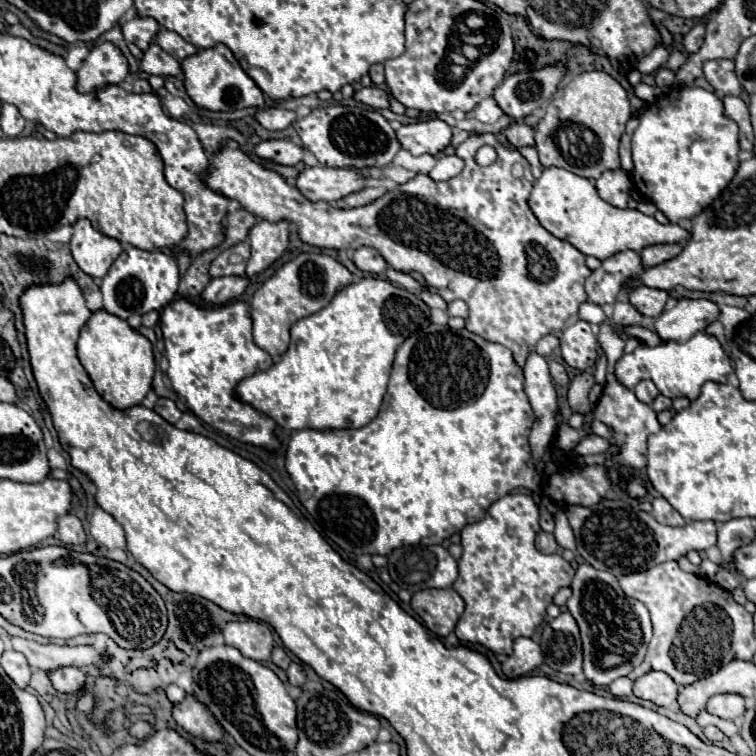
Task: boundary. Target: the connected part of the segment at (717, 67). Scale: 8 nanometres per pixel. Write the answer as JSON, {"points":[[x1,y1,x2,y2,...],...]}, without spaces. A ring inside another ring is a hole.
{"points":[[730,59,706,61,702,71,706,81,714,87,718,95,740,95,742,85,734,73,734,61]]}

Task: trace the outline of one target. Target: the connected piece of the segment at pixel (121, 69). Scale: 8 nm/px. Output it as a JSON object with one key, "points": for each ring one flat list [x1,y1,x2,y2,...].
{"points":[[112,43,94,45,78,75,78,91,94,91,108,83,122,83,128,77,128,61]]}

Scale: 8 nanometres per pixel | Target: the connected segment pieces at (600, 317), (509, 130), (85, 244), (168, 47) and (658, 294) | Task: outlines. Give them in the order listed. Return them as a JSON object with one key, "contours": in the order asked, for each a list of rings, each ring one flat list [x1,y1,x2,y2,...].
{"contours":[[[588,301,580,305,578,317,580,317,580,319,584,319,584,321,588,321,590,325,600,325,600,323,604,323,604,321,606,321,606,317,604,317,602,309,600,309,598,305,594,305,594,303,588,303]],[[512,123,504,129,506,139,510,141,510,145,514,145,516,149,520,147,528,147,534,145,534,129,524,125,524,123]],[[78,219,74,223,70,251,84,273,90,277,104,277,116,255,120,255,122,245,116,239,96,231,88,219]],[[160,29,156,43,158,43,166,53,170,53,172,57,176,57,178,61,182,61,182,59,186,59,186,57,198,53,198,49,196,49,192,43,184,41,178,33,172,33,172,31,168,31,168,29]],[[638,285,630,291,630,303,646,317,658,317,664,311,668,299,668,291,662,289,654,289,654,287,646,287,646,285]]]}

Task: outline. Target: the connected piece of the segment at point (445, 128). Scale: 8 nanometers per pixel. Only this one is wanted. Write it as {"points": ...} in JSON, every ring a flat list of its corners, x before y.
{"points":[[440,119,402,125,396,131,396,139,402,145,402,149,410,151,416,157,424,153,436,155,438,151,444,151,450,145,450,137,452,137,450,125]]}

